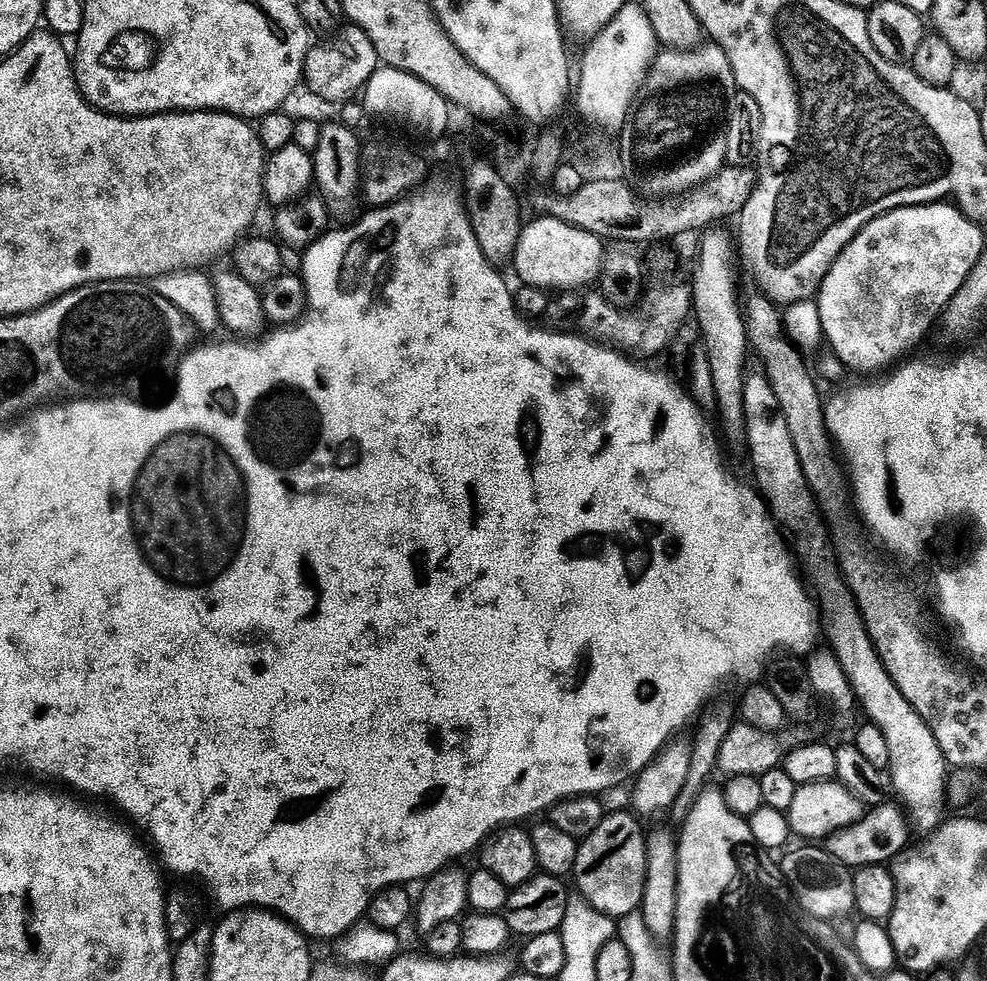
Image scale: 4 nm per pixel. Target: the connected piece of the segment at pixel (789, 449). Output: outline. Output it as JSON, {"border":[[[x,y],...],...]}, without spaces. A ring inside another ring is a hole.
{"border":[[[758,374],[749,375],[744,384],[746,449],[752,455],[752,472],[756,475],[757,484],[755,487],[766,501],[779,527],[784,530],[789,528],[794,535],[800,536],[800,556],[804,559],[805,566],[812,571],[812,580],[817,584],[815,595],[818,597],[819,611],[823,619],[824,616],[828,619],[825,624],[823,621],[822,632],[828,635],[827,643],[831,652],[848,676],[859,707],[862,710],[864,707],[864,712],[868,715],[865,717],[876,724],[886,738],[886,747],[890,749],[887,771],[892,772],[893,790],[900,795],[899,801],[906,807],[911,823],[915,827],[917,824],[924,834],[931,834],[940,827],[946,816],[946,787],[950,779],[948,762],[930,726],[910,706],[910,702],[891,680],[886,666],[880,661],[857,603],[838,568],[836,570],[828,557],[828,544],[824,541],[823,534],[812,532],[816,518],[818,520],[817,501],[808,488],[794,439],[790,436],[787,420],[770,382],[764,374]]]}

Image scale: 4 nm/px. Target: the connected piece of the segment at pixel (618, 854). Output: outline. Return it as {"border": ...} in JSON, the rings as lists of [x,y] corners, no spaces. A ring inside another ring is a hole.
{"border":[[[631,811],[612,812],[590,835],[580,840],[578,862],[574,873],[575,891],[594,910],[606,916],[629,916],[644,901],[646,866],[648,865],[648,837],[646,828],[640,825]]]}

